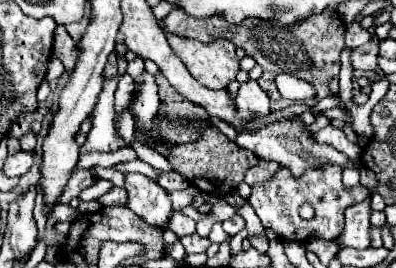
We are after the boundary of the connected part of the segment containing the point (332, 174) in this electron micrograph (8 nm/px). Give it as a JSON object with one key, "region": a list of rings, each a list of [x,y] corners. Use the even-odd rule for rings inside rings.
{"region":[[[325,166],[325,168],[317,168],[317,170],[307,170],[301,178],[293,178],[291,172],[287,172],[287,168],[281,168],[281,172],[271,182],[253,186],[249,204],[255,208],[263,226],[273,228],[281,236],[281,240],[305,242],[311,232],[317,232],[319,238],[335,240],[339,236],[339,232],[343,230],[345,208],[361,202],[363,198],[367,198],[371,194],[371,190],[367,190],[363,186],[347,190],[341,184],[341,172],[343,170],[339,166],[331,166],[331,168]],[[303,204],[313,206],[315,216],[311,220],[303,220],[299,216],[299,208]]]}

